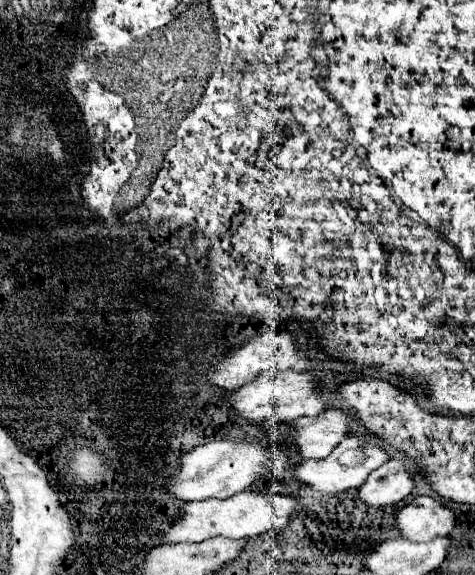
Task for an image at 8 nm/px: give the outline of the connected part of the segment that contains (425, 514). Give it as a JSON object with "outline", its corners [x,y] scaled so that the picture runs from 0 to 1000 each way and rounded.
{"outline":[[[872,864],[834,899],[834,917],[855,937],[901,941],[918,930],[943,930],[960,917],[960,896],[926,868]]]}

